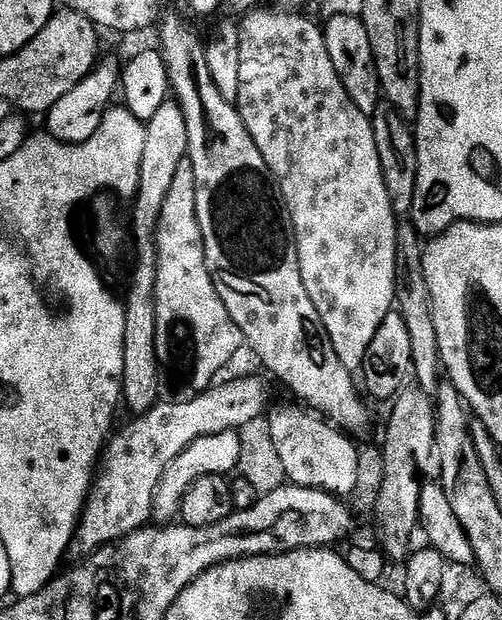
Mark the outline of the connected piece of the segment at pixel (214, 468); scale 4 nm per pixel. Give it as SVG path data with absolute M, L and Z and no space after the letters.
M229 430L193 441L162 472L161 480L151 497L149 515L152 516L150 518L152 523L157 526L176 523L180 519L184 497L194 482L207 475L227 476L234 473L238 466L239 454L241 454L241 444L238 431Z

